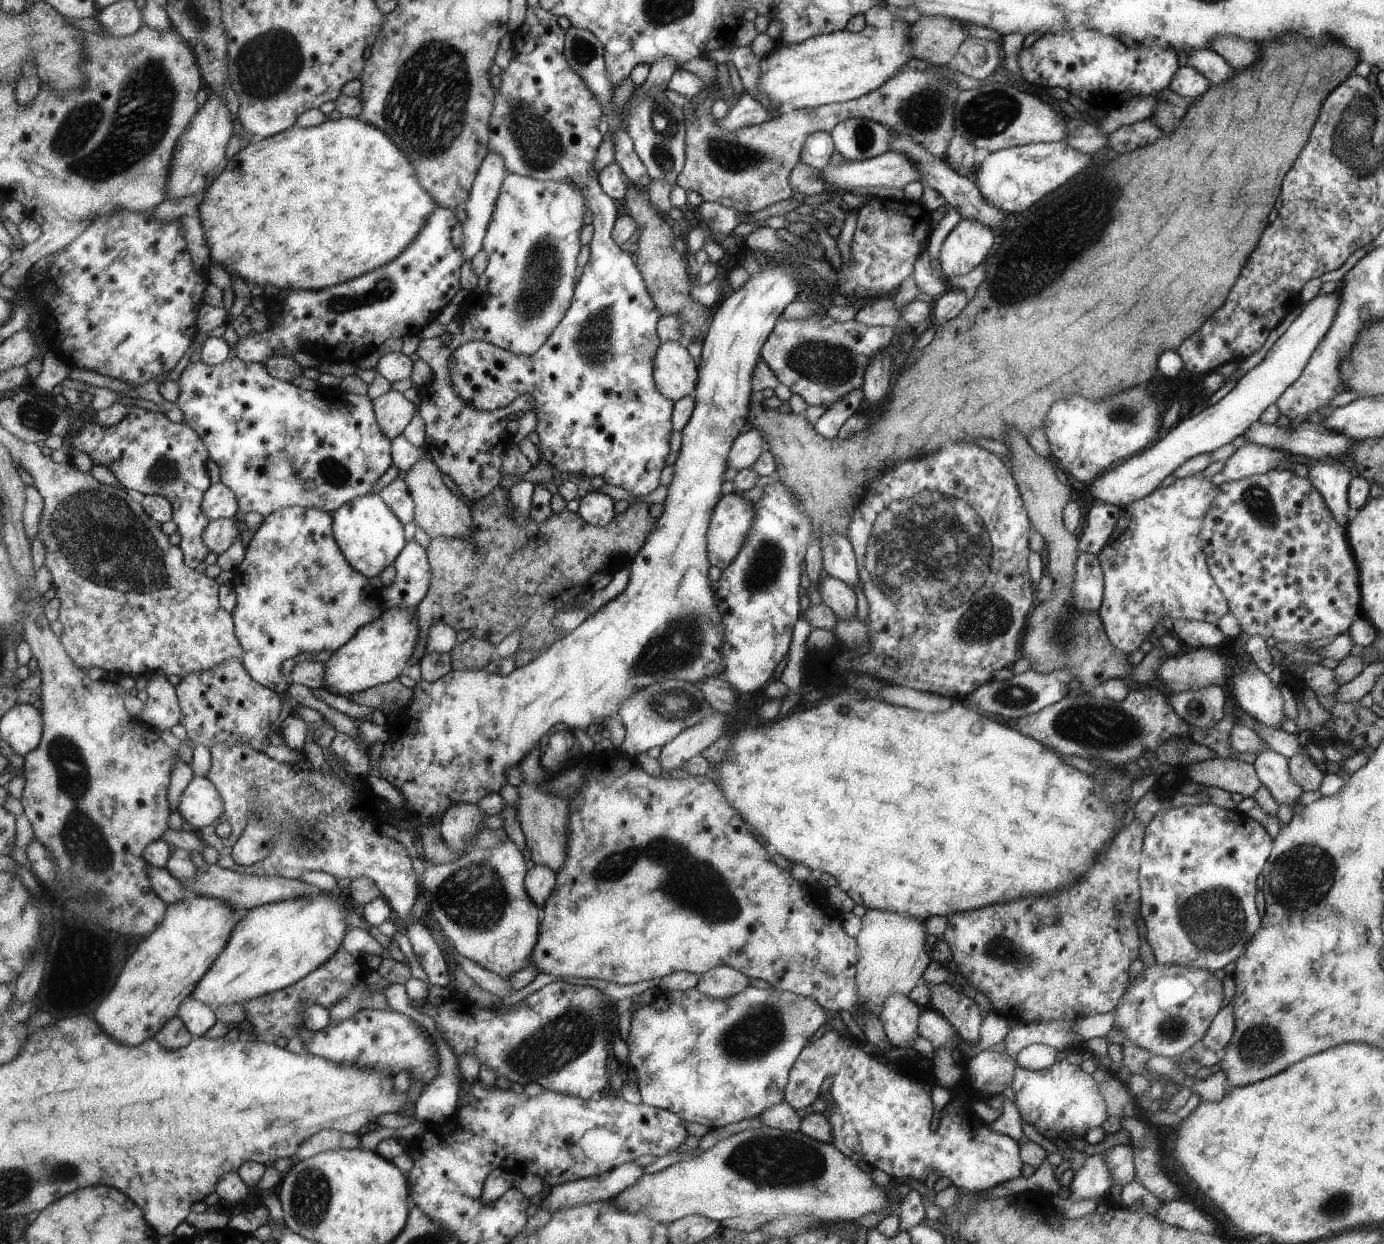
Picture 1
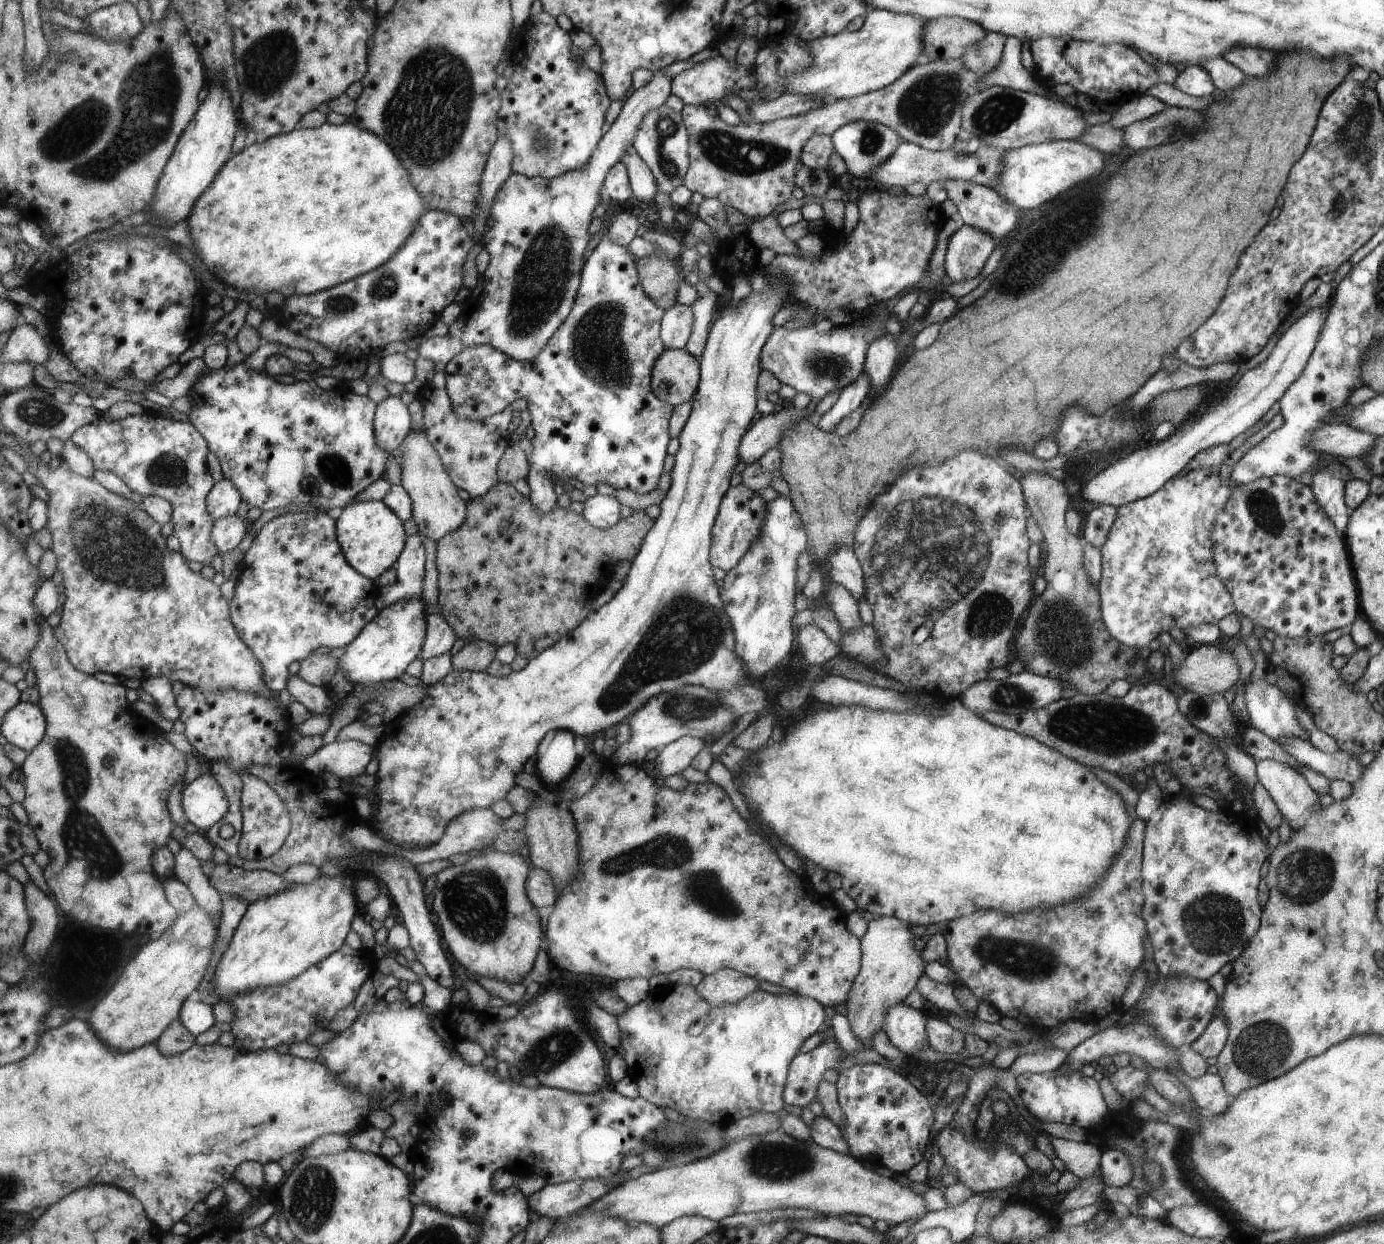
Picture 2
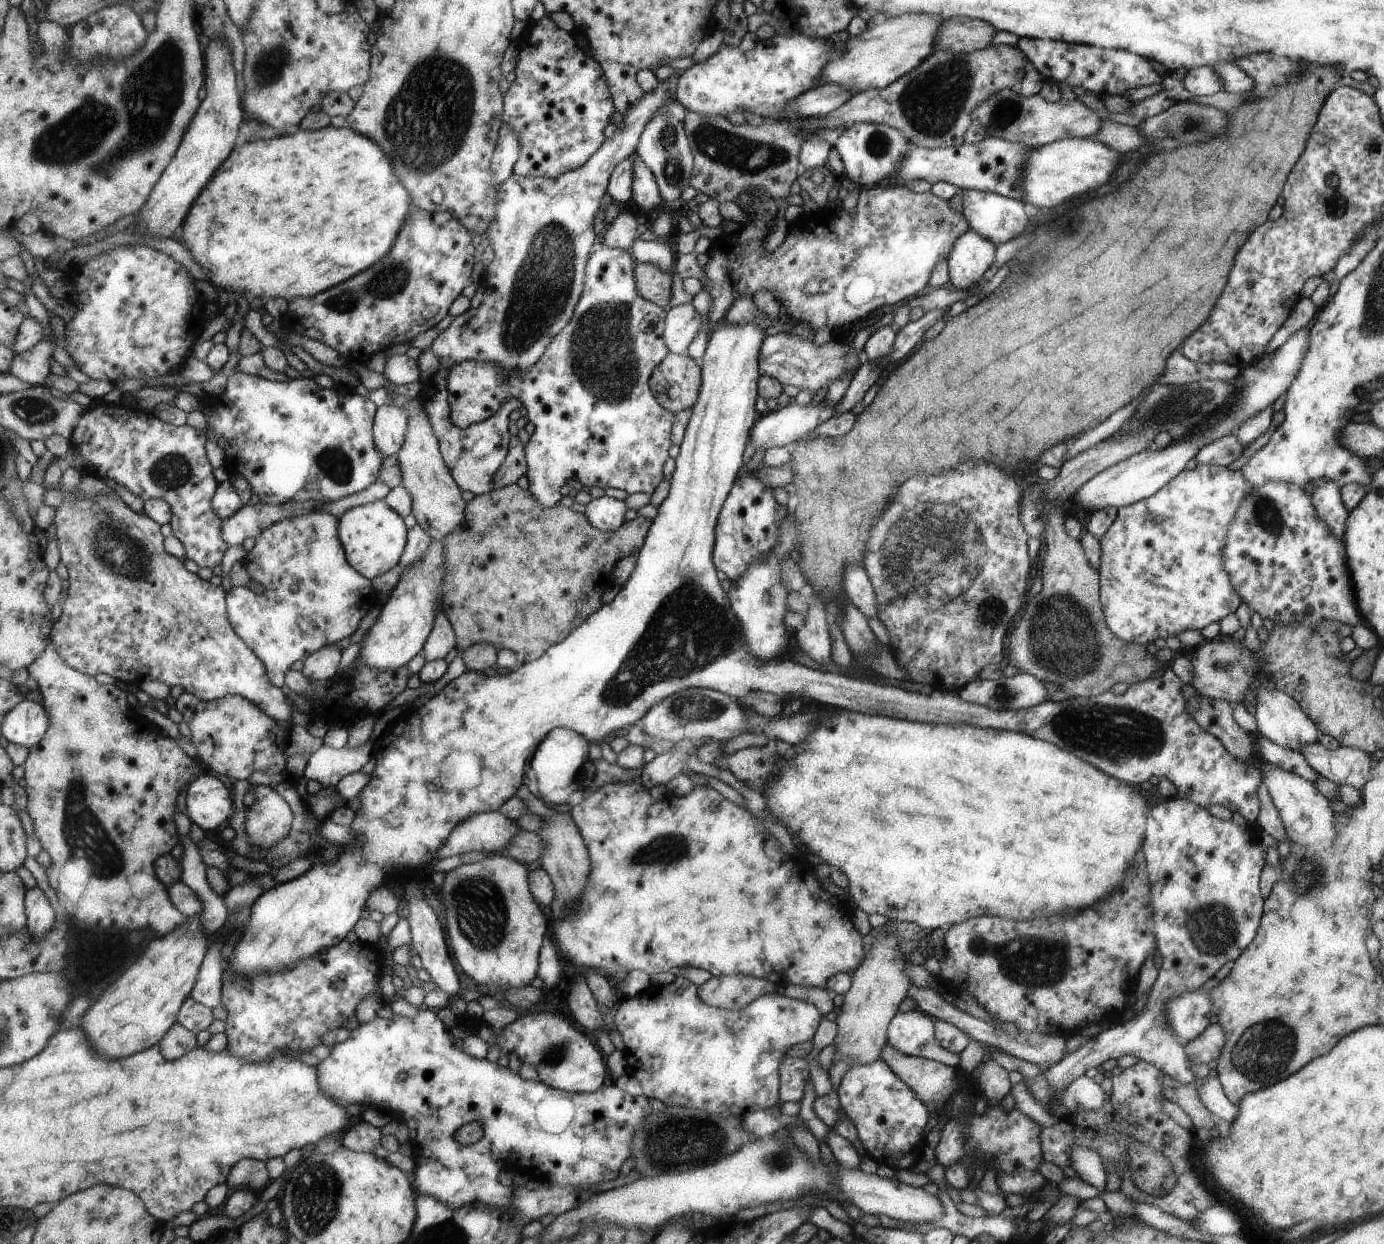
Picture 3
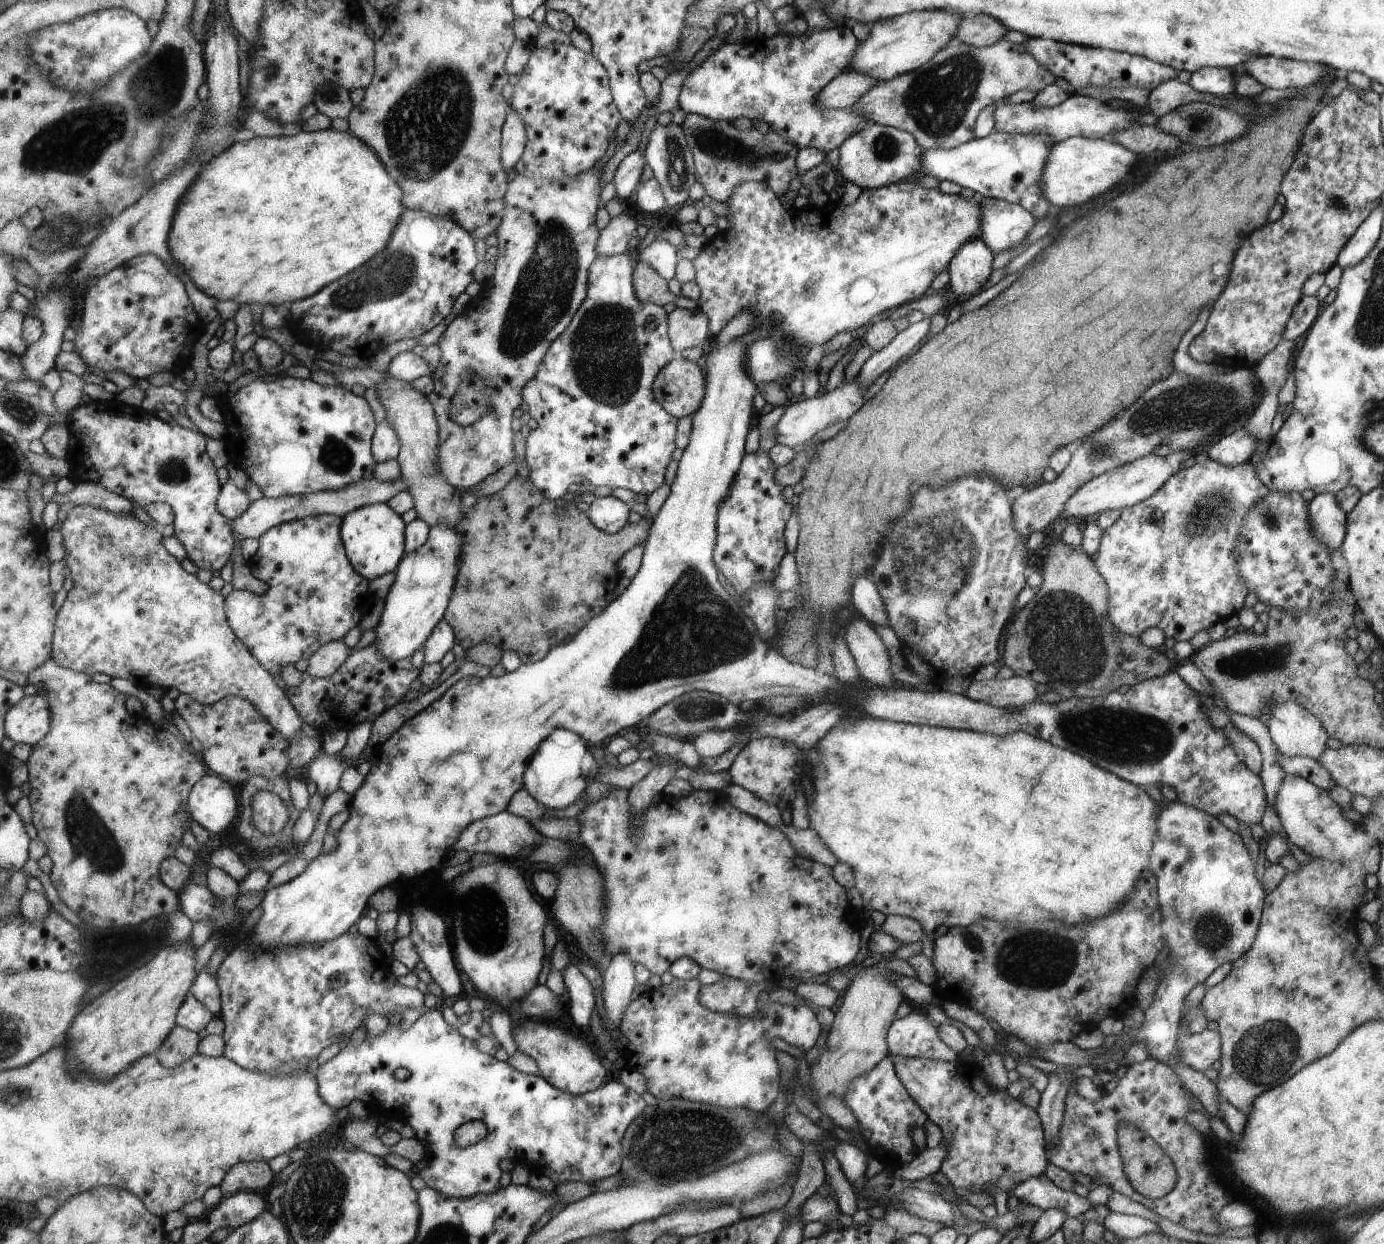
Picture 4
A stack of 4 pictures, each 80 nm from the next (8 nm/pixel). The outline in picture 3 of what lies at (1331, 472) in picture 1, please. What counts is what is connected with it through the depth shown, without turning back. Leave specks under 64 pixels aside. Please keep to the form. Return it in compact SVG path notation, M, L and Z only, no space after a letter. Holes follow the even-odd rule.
M1319 482L1315 484L1314 491L1310 495L1317 516L1325 523L1336 541L1342 540L1344 524L1348 515L1339 489L1334 482Z

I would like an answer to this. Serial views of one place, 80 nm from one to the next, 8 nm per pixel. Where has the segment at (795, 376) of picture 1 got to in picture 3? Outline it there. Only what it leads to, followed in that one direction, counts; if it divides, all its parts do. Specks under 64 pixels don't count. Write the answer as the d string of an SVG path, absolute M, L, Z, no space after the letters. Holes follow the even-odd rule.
M787 332L766 336L760 344L756 354L757 370L763 376L774 378L779 384L791 384L800 390L811 390L820 396L826 387L842 376L845 372L853 370L863 362L862 353L852 352L851 336L847 338L831 338L822 346L815 347L811 340L803 340L799 336L789 336Z

